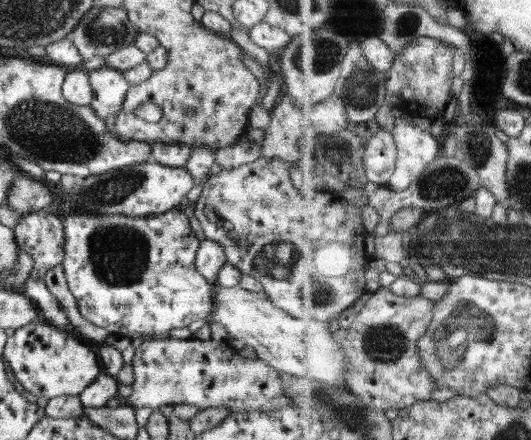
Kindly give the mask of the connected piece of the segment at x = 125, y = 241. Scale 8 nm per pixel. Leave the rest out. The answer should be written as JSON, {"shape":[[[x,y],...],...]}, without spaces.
{"shape":[[[179,205],[152,217],[95,215],[76,211],[61,211],[58,216],[63,222],[65,234],[65,257],[61,267],[84,319],[106,328],[109,335],[116,334],[131,340],[143,336],[161,338],[173,329],[188,328],[198,319],[209,320],[214,311],[212,284],[195,267],[200,242]]]}

